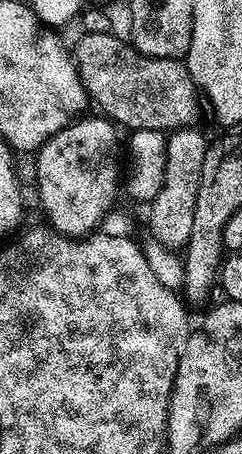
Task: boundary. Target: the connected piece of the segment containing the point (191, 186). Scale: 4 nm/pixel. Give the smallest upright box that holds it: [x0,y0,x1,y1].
[148,126,210,249]

